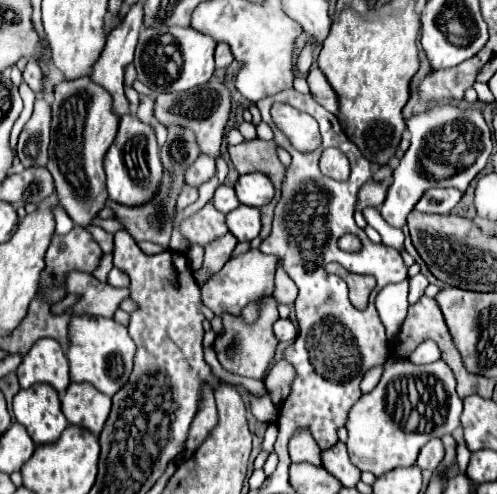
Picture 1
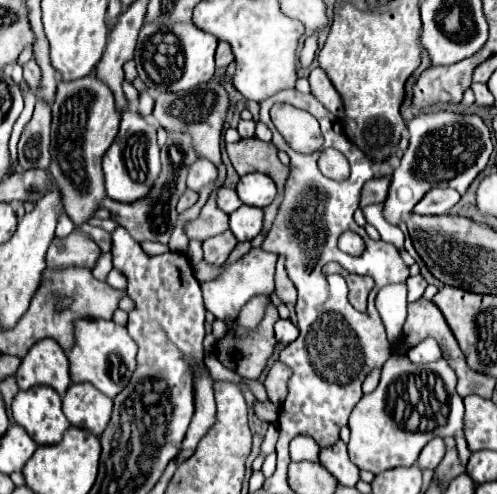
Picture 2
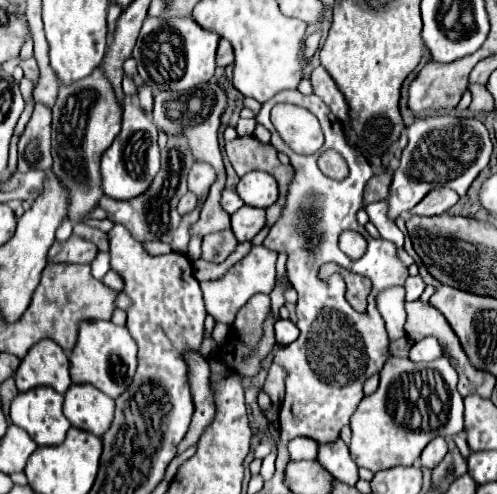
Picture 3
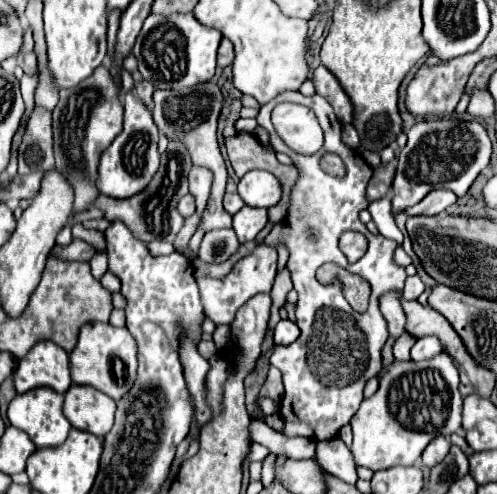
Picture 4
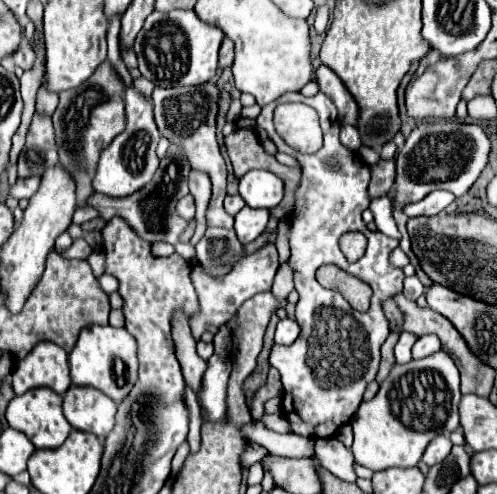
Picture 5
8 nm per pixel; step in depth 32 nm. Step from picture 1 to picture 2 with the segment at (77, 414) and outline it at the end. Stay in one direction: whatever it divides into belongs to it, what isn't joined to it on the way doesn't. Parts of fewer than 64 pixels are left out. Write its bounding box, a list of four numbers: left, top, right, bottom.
[62,382,112,436]

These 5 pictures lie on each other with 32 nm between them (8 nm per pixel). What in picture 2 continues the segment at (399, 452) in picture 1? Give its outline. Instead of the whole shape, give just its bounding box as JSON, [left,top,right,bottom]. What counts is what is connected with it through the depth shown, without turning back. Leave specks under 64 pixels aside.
[348,354,464,474]

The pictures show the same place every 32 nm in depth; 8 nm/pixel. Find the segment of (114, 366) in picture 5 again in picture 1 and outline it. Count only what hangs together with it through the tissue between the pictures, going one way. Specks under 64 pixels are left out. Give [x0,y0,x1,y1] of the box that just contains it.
[68,314,136,396]

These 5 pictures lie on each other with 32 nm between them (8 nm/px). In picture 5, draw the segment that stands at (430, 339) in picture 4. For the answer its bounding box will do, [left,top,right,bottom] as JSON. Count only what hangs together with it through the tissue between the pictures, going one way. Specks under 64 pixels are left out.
[412,334,440,360]

